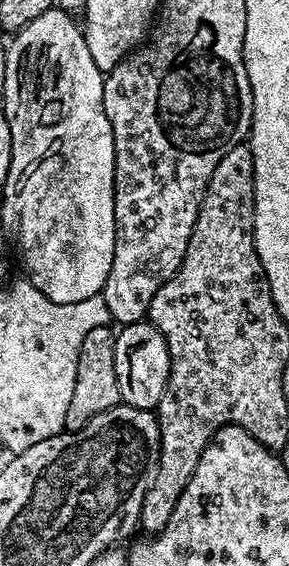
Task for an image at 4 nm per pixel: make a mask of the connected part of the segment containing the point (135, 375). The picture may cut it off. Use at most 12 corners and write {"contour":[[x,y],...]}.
{"contour":[[146,319],[115,332],[120,401],[158,409],[169,346]]}

